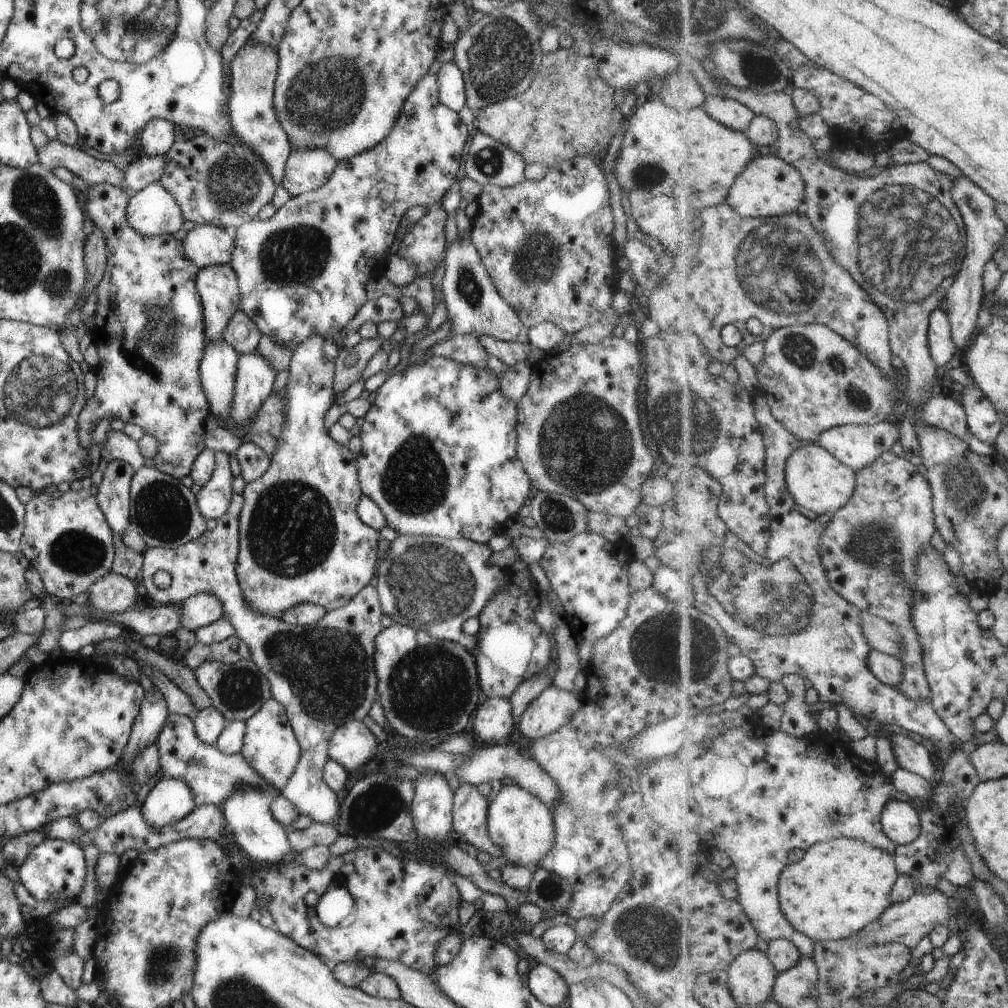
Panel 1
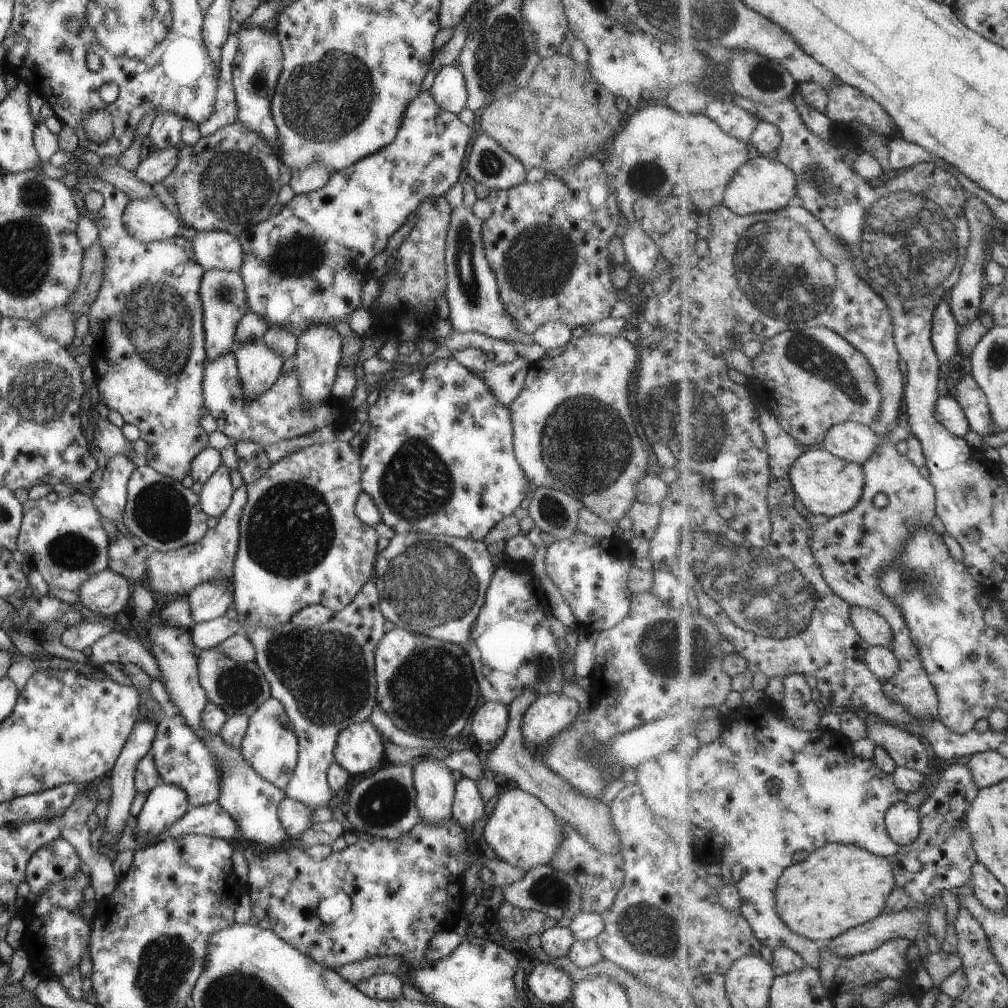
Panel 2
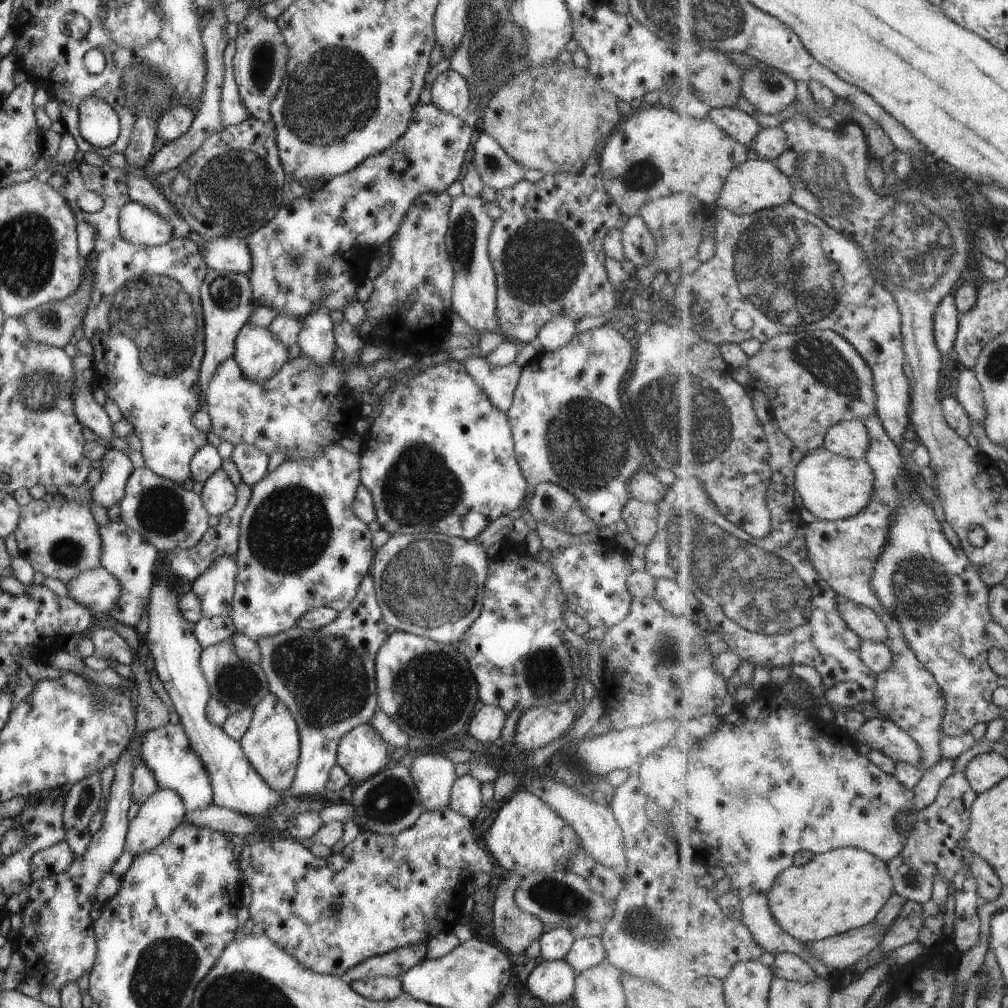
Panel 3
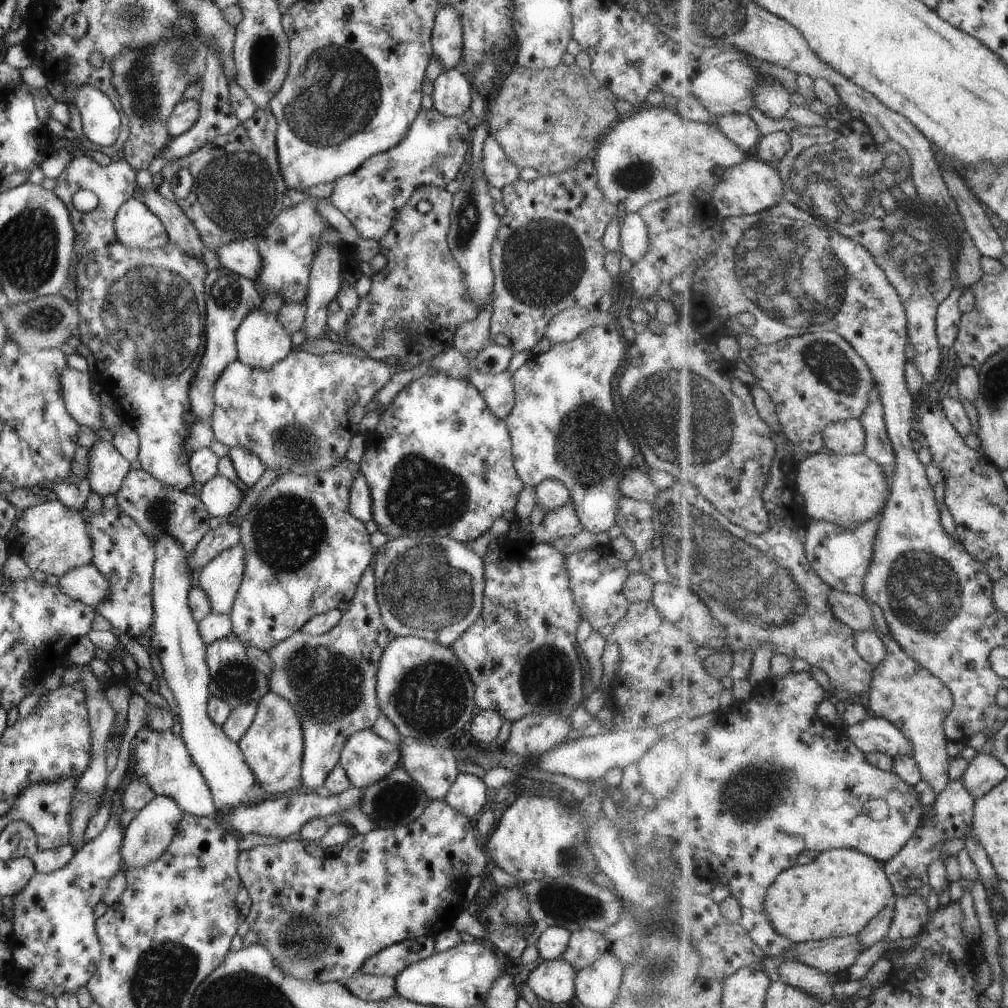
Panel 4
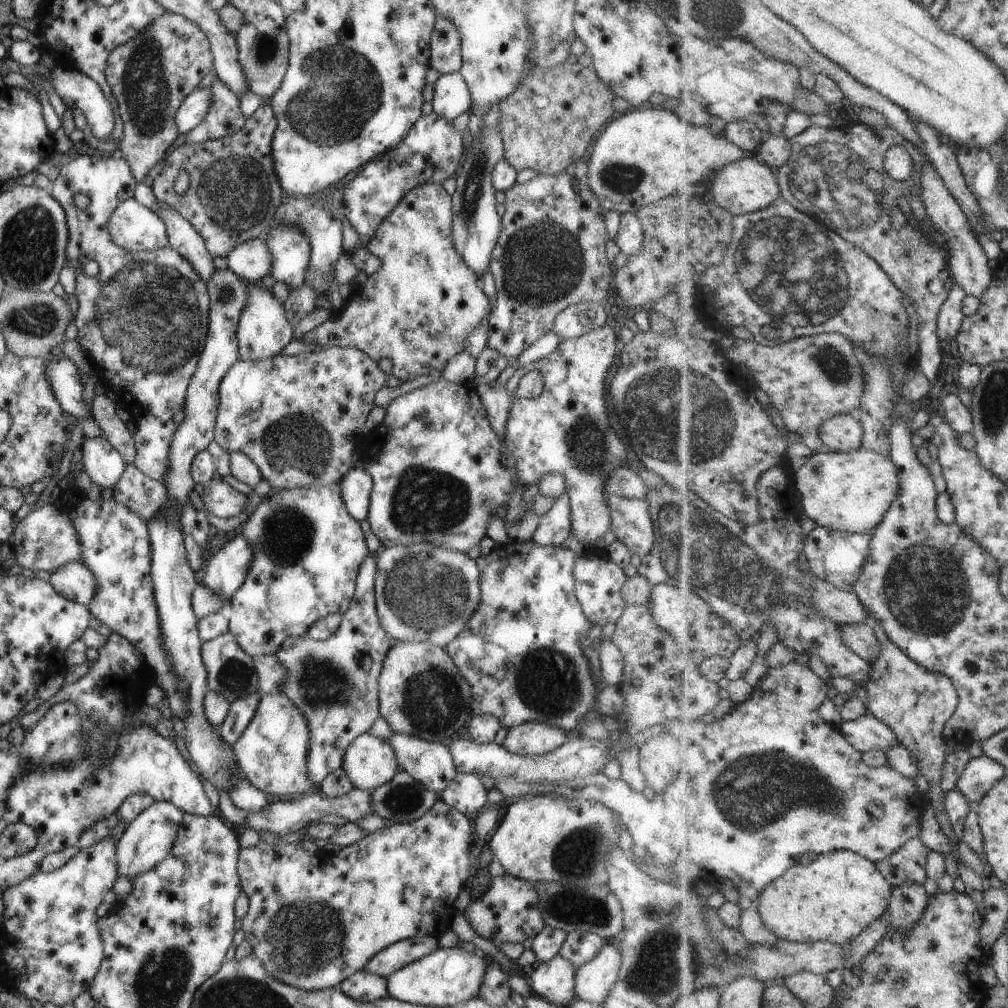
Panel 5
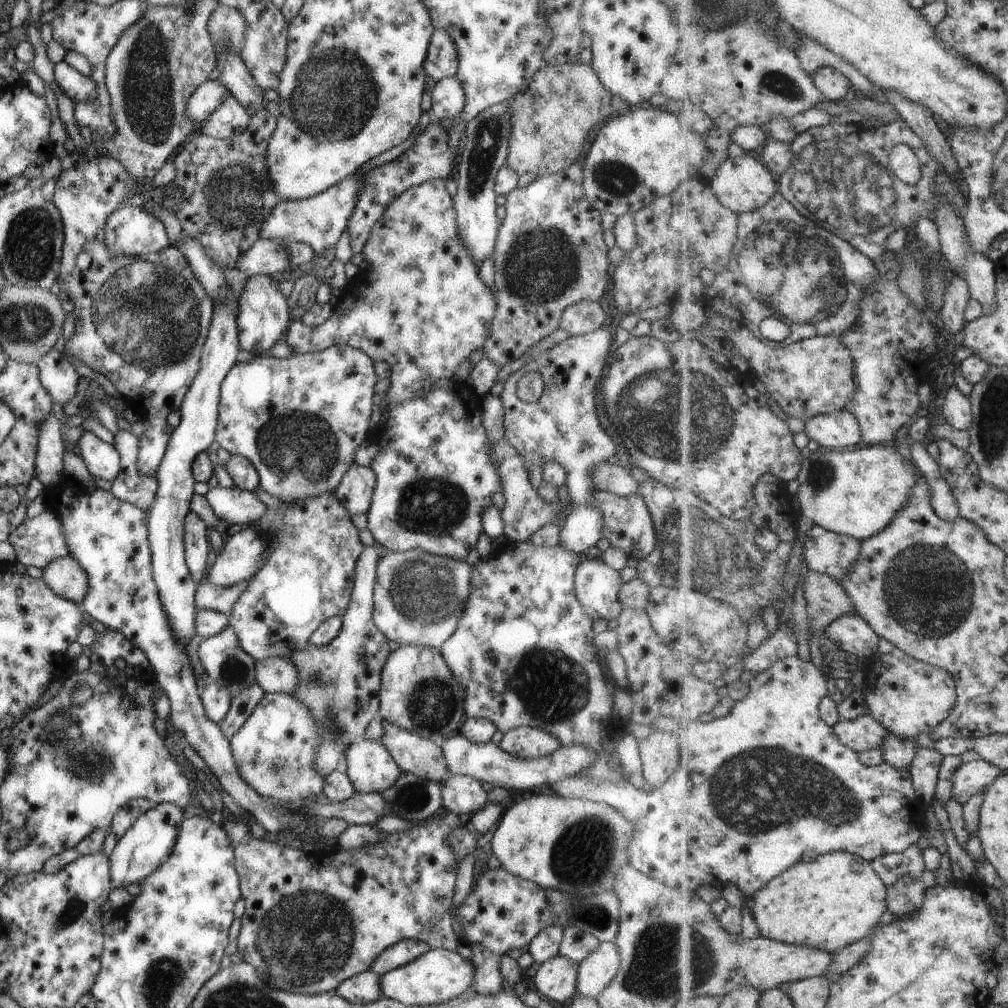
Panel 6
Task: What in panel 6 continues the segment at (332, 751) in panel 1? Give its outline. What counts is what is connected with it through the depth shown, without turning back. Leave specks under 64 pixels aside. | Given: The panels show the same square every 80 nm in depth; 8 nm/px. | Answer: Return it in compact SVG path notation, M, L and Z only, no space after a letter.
M361 738L344 750L346 775L355 791L380 793L389 788L401 774L380 739Z

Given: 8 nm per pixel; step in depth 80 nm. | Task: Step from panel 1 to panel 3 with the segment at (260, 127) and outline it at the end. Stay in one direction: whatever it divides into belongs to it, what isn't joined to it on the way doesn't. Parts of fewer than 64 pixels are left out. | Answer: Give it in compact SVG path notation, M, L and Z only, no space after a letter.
M257 7L251 8L247 17L237 24L237 37L234 40L233 78L245 112L249 118L259 122L272 122L269 113L270 103L281 86L287 59L287 46L283 36L275 24L275 19L263 18Z

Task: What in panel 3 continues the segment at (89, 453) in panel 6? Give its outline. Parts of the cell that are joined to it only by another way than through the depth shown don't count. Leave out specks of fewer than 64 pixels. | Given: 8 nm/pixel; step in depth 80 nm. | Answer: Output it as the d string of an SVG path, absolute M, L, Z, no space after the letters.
M108 446L101 461L96 461L101 478L91 488L91 501L107 510L113 504L121 502L125 482L134 470L129 458L116 447Z

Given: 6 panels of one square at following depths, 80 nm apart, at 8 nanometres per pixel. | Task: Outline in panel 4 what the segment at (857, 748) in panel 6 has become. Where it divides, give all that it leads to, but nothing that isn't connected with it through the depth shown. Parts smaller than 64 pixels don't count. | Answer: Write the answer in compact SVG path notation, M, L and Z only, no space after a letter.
M871 716L857 725L844 725L847 736L865 755L881 752L895 759L896 756L911 756L913 744L895 724L879 716Z

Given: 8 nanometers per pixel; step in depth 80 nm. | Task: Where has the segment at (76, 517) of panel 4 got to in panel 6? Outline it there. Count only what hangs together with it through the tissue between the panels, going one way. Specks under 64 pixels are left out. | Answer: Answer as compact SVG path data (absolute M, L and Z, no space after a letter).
M44 508L39 515L25 518L7 535L15 562L42 569L48 562L68 555L62 528L55 512Z

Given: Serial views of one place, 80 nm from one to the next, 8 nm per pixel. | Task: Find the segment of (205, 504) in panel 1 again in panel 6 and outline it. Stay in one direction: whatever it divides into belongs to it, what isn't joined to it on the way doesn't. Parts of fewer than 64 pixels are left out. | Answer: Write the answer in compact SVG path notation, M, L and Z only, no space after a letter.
M216 486L208 490L204 497L226 532L255 523L266 511L263 503L252 491L242 491L235 486Z

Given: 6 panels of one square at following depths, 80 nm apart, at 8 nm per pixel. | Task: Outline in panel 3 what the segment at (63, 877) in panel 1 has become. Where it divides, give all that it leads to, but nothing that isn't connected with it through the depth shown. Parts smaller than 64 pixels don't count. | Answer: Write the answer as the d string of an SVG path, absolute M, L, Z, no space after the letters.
M64 839L55 842L52 846L40 849L31 856L29 862L29 880L37 882L49 874L59 874L67 869L74 860L73 852Z

